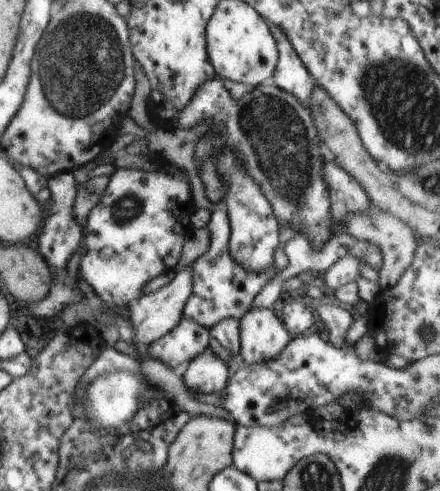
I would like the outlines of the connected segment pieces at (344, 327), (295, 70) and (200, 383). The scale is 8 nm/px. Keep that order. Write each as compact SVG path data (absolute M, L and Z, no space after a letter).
M315 300L310 306L329 328L329 338L335 343L339 343L340 338L348 332L352 322L357 319L350 309L340 307L337 303L328 305Z
M269 22L269 28L278 48L278 64L272 74L272 82L280 90L290 92L306 109L310 108L310 96L314 90L315 80L310 76L302 60L298 58L291 41L276 22Z
M210 348L196 356L181 372L185 386L196 394L222 392L228 382L228 366Z

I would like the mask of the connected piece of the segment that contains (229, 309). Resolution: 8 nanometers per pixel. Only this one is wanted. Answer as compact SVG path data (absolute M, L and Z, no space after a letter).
M215 207L207 227L210 232L210 246L192 265L192 294L186 301L183 317L198 322L206 330L212 330L212 326L220 324L227 318L240 320L249 311L254 298L264 288L264 284L268 284L280 269L272 264L268 270L256 274L256 272L248 272L240 264L236 264L230 254L231 228L225 209Z

